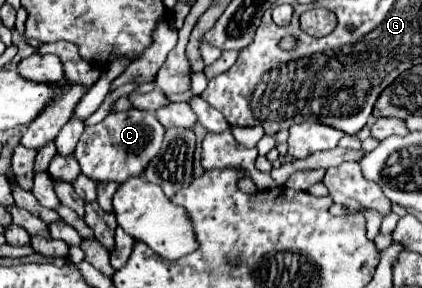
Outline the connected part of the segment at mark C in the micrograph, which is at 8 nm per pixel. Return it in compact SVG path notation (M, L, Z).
M139 109L117 111L117 113L109 113L101 123L85 127L73 155L79 161L81 171L93 181L123 183L125 179L143 173L147 163L159 153L163 135L165 135L165 127L157 121L153 113Z

